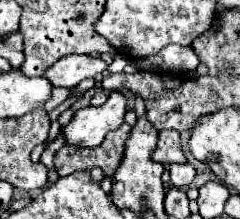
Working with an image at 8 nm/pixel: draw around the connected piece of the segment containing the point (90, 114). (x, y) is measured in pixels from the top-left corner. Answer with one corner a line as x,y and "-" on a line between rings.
114,91
104,105
78,109
72,121
64,125
60,131
64,135
66,145
96,147
104,141
108,131
114,131
124,123
124,113
126,97

